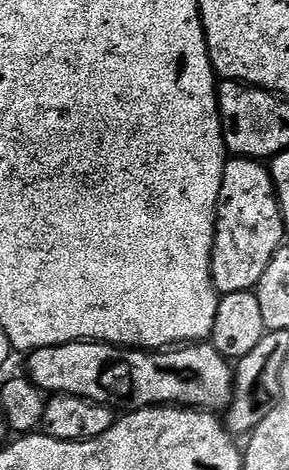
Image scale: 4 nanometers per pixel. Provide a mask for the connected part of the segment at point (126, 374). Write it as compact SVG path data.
M82 341L31 351L27 359L28 378L41 391L90 399L118 413L170 405L221 413L233 402L234 368L230 360L205 341L160 351Z

